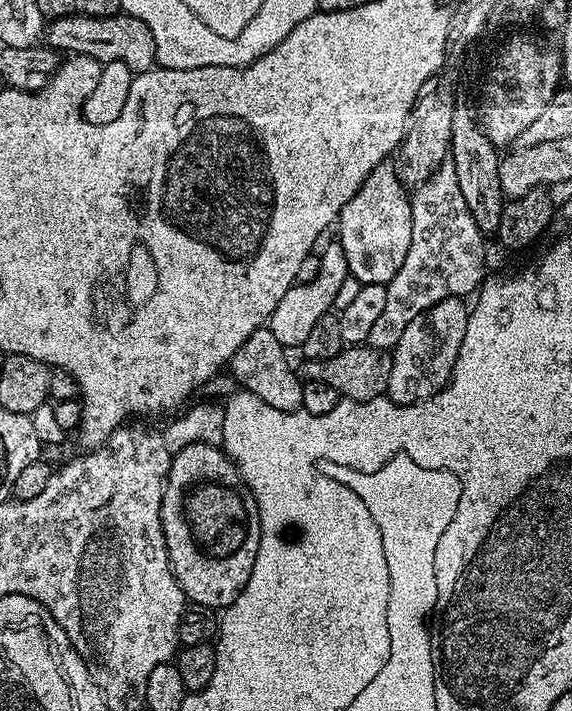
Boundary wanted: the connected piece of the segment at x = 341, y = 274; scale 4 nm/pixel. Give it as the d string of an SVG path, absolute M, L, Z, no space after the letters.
M332 242L324 248L324 252L319 253L320 265L316 279L306 284L295 283L286 294L282 294L282 302L274 306L274 314L266 321L266 326L278 338L278 342L285 350L300 350L306 338L310 335L310 330L314 329L318 320L329 315L333 311L332 303L337 297L338 290L341 289L342 282L348 275L346 266L346 254L342 254L342 246L338 242Z

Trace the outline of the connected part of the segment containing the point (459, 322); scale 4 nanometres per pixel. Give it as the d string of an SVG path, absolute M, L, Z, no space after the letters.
M454 296L446 298L427 308L406 326L406 330L402 330L402 338L398 338L390 352L392 370L386 393L389 400L395 404L423 404L448 385L468 325L470 308L464 303L463 299Z

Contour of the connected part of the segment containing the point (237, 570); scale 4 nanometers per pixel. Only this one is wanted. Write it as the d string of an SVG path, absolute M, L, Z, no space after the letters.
M195 444L173 455L168 480L164 483L160 521L166 538L168 561L185 597L193 604L213 610L228 608L234 598L238 598L252 573L260 541L260 519L251 488L242 486L240 472L223 447Z

